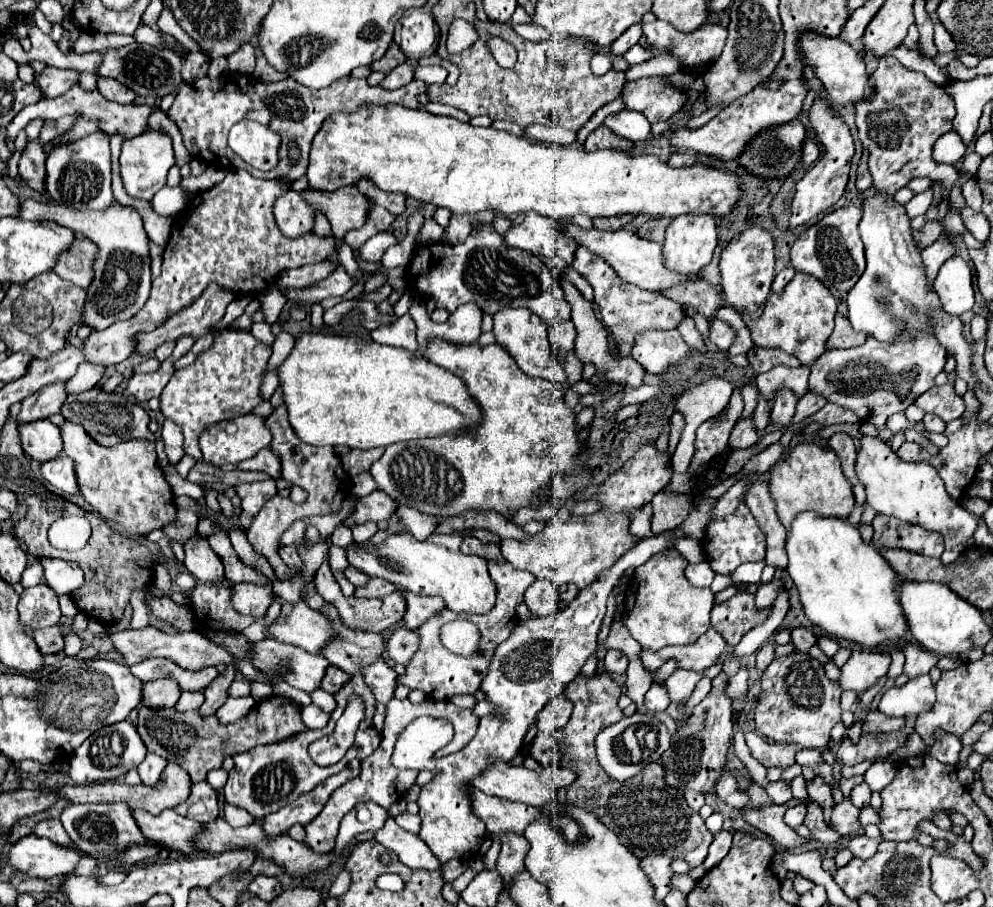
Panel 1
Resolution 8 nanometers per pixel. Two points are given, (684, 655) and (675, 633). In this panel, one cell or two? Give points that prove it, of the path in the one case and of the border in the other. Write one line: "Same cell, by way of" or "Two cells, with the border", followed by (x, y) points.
Two cells, with the border (642, 649), (658, 651), (668, 646), (689, 646), (711, 629)

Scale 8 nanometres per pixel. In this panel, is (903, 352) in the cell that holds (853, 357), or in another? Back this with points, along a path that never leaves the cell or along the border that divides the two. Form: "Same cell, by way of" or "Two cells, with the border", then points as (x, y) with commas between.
Same cell, by way of (878, 355)

